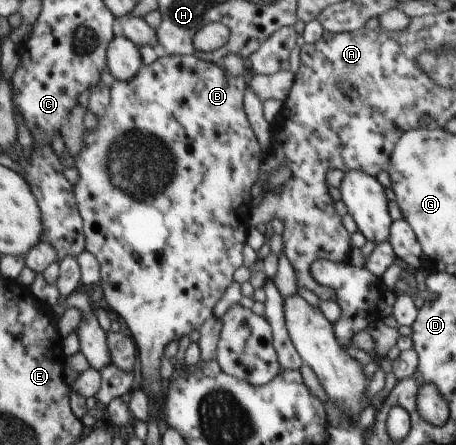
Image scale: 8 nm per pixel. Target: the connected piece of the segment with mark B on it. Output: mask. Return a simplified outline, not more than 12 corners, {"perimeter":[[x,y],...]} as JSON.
{"perimeter":[[243,76],[111,88],[75,194],[157,423],[168,343],[244,265]]}

